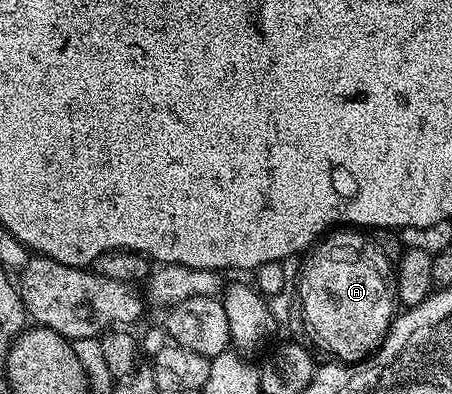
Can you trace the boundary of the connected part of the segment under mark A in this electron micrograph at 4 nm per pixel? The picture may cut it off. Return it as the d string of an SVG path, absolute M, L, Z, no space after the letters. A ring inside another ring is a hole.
M334 230L323 235L305 253L306 261L298 272L296 308L302 311L302 328L315 349L327 352L327 357L338 362L357 362L377 352L396 315L396 272L392 260L390 264L385 250L366 236L369 235L362 230Z

